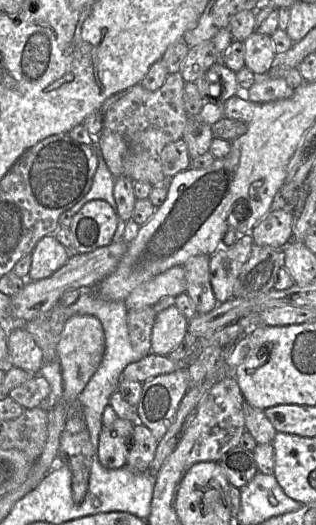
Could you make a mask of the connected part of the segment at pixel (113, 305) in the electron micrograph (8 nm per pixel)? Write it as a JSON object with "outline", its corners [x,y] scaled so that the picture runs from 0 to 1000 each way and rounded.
{"outline":[[[301,547],[241,550],[253,550],[253,560],[231,579],[206,585],[212,590],[212,606],[234,600],[297,602],[320,613],[332,638],[332,663],[323,686],[275,728],[269,739],[247,754],[247,766],[259,781],[259,794],[282,815],[297,865],[307,867],[313,834],[323,823],[326,781],[342,771],[351,752],[373,741],[377,718],[396,699],[411,691],[440,688],[453,678],[421,665],[411,651],[399,613],[402,589],[392,573],[335,571],[310,560]]]}

